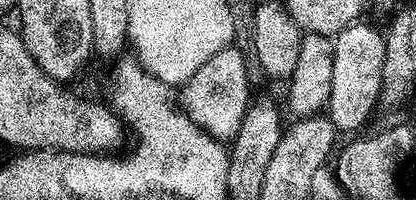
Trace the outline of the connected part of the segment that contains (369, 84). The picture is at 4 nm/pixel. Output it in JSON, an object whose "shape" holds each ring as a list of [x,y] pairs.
{"shape":[[[358,22],[338,32],[334,41],[335,71],[331,74],[331,94],[327,115],[338,133],[356,133],[364,129],[369,115],[377,108],[377,99],[382,99],[383,62],[385,37],[366,22]]]}

